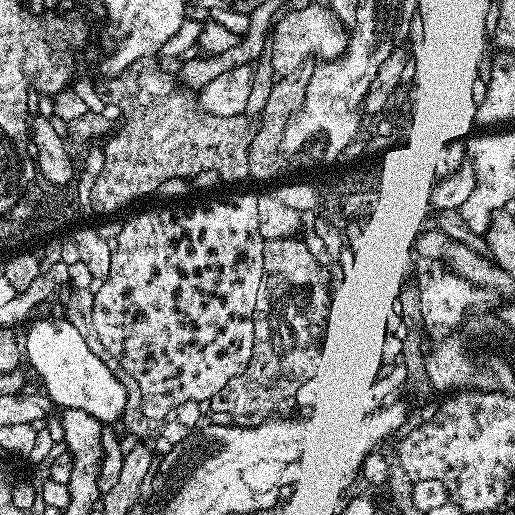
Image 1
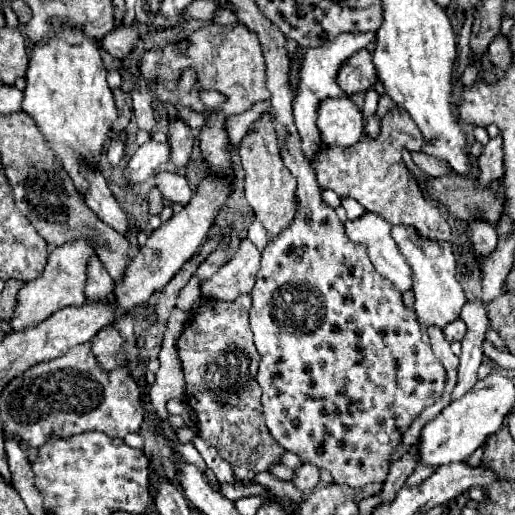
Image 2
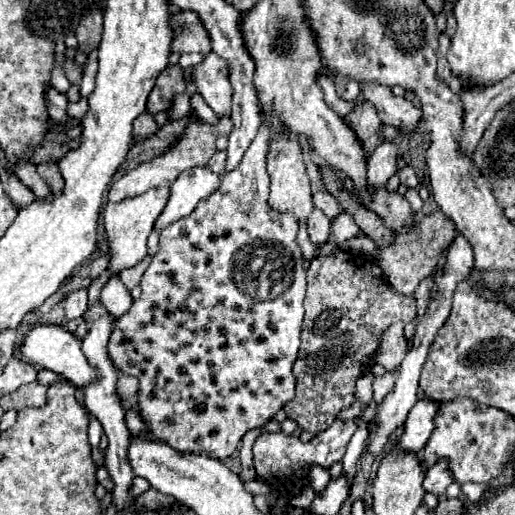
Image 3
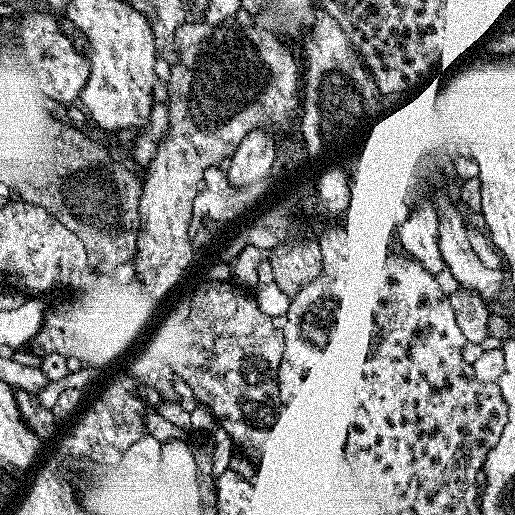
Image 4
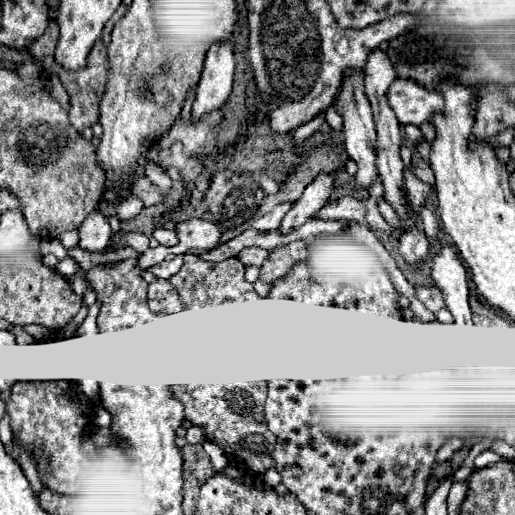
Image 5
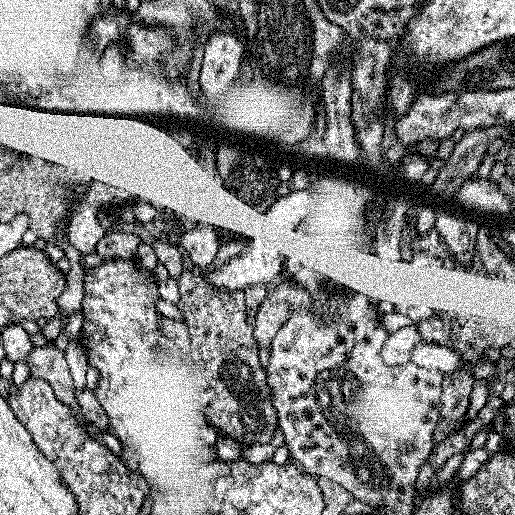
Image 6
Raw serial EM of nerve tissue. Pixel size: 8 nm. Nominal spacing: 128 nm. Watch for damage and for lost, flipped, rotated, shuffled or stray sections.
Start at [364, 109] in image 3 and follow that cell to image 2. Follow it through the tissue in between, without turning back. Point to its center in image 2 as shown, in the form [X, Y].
[182, 139]

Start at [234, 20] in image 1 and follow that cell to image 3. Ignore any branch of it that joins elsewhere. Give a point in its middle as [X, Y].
[223, 23]

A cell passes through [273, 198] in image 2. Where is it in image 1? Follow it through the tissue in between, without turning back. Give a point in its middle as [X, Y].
[288, 95]

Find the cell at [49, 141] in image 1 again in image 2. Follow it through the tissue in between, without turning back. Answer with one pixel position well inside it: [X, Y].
[491, 165]

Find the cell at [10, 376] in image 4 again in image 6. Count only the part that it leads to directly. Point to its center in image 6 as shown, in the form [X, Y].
[16, 340]

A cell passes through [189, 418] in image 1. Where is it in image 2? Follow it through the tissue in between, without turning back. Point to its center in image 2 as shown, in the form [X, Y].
[308, 477]

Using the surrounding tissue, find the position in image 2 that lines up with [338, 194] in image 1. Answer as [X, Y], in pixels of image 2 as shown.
[185, 258]

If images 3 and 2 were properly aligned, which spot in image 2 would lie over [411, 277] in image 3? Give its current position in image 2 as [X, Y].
[151, 315]

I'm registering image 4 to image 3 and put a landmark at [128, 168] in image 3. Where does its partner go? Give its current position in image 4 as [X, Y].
[488, 232]

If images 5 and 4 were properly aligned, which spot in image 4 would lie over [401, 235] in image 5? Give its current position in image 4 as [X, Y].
[451, 264]

